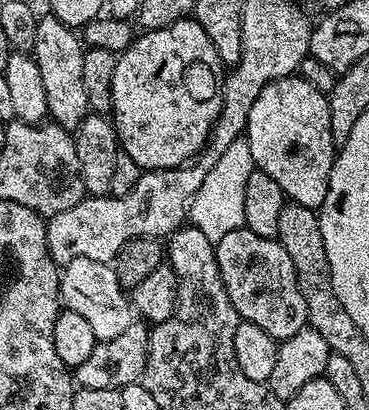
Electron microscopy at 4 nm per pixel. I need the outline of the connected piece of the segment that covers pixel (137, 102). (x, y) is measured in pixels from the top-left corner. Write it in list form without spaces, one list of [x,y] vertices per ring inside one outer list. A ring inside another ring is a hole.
[[[194,18],[179,20],[153,32],[137,35],[125,52],[119,53],[114,66],[112,111],[120,147],[142,170],[181,168],[196,159],[208,143],[222,106],[222,86],[226,65],[218,58],[214,42]]]

